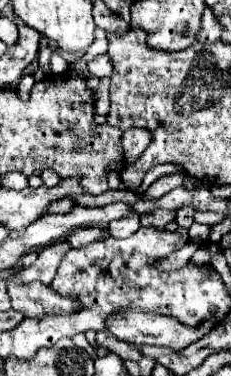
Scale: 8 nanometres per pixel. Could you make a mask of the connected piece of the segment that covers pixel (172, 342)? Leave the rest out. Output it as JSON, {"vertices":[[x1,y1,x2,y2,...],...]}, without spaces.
{"vertices":[[135,309,115,311,115,315,111,315,107,319,107,329,119,341,125,341,129,345,159,345,159,347,169,347,173,351,185,349,193,341,197,341,203,335,207,335,213,327,215,327,215,321,205,321,199,327,187,327,181,321,177,321,175,317,165,317,165,315,155,315,155,313,143,313,143,311,135,311]]}

